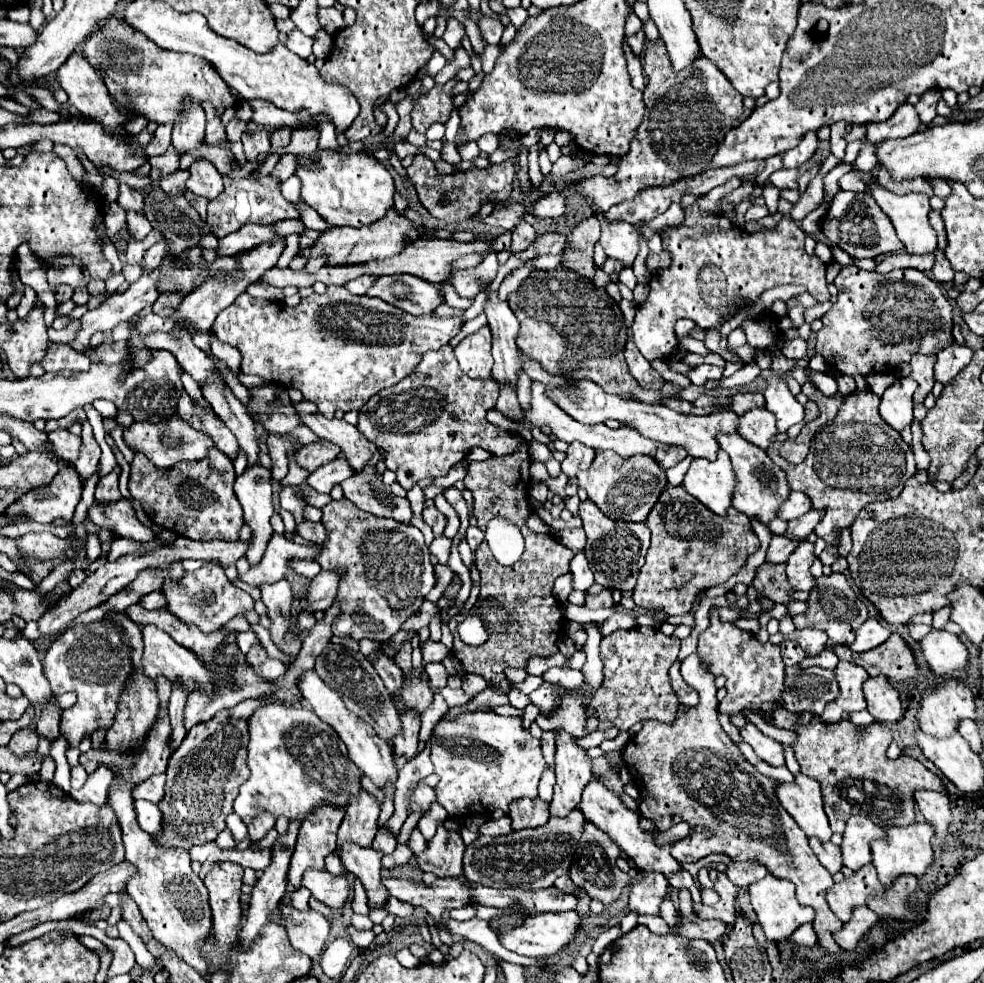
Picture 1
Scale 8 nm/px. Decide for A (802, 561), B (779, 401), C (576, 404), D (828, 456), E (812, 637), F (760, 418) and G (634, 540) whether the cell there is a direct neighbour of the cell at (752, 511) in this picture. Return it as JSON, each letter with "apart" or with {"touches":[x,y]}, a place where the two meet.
{"A":"apart","B":"apart","C":{"touches":[724,433]},"D":{"touches":[780,467]},"E":"apart","F":{"touches":[751,443]},"G":"apart"}

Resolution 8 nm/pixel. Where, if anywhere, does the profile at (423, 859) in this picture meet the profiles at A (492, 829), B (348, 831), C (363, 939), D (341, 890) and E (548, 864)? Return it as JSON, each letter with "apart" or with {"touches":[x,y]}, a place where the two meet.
{"A":"apart","B":"apart","C":"apart","D":"apart","E":{"touches":[462,862]}}

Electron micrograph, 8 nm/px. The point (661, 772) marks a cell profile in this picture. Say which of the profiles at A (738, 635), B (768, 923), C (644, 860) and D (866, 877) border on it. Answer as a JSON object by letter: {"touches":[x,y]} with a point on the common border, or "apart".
{"A":{"touches":[704,665]},"B":{"touches":[795,893]},"C":{"touches":[673,855]},"D":{"touches":[830,908]}}

